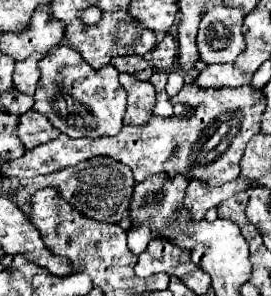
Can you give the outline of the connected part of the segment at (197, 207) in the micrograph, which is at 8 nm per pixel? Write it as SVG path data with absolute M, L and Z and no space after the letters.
M239 175L235 181L219 185L219 187L207 187L207 185L209 183L193 179L187 187L187 207L191 207L191 215L195 215L195 219L203 219L207 209L217 207L221 201L247 191L251 187L251 181Z

